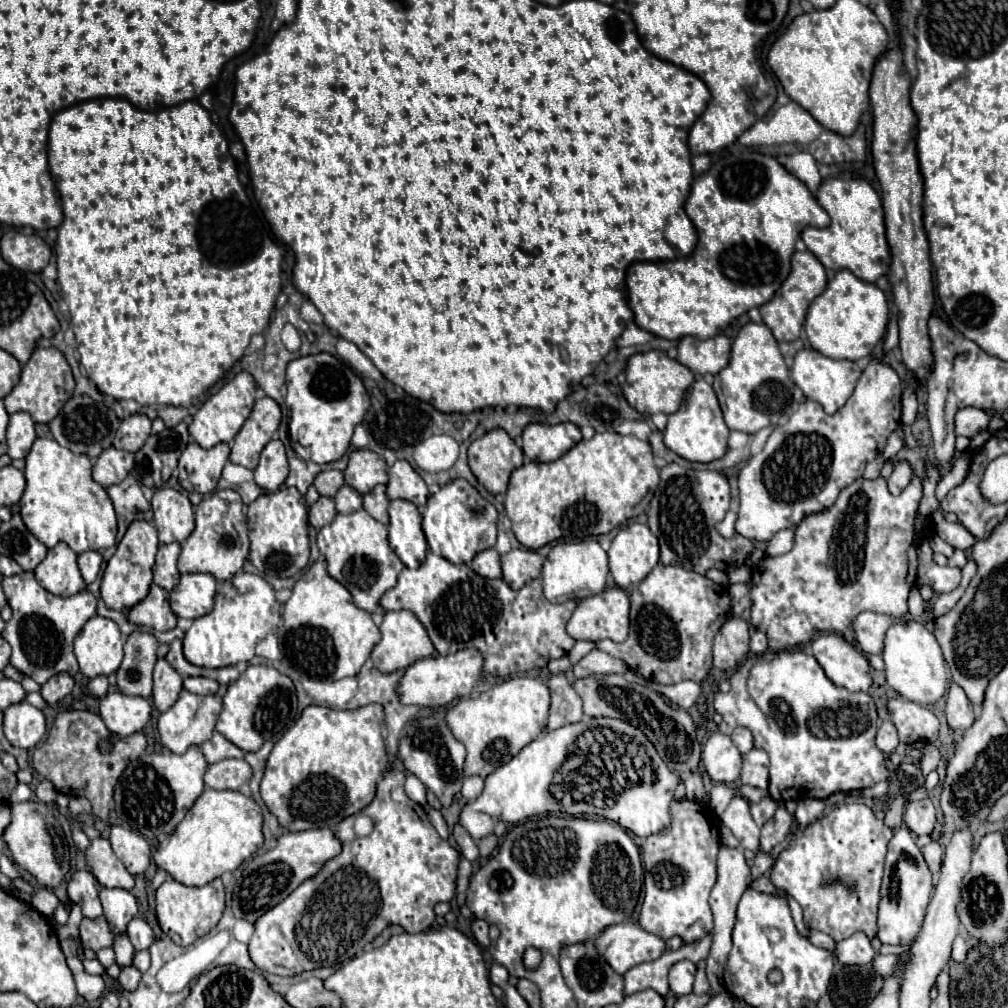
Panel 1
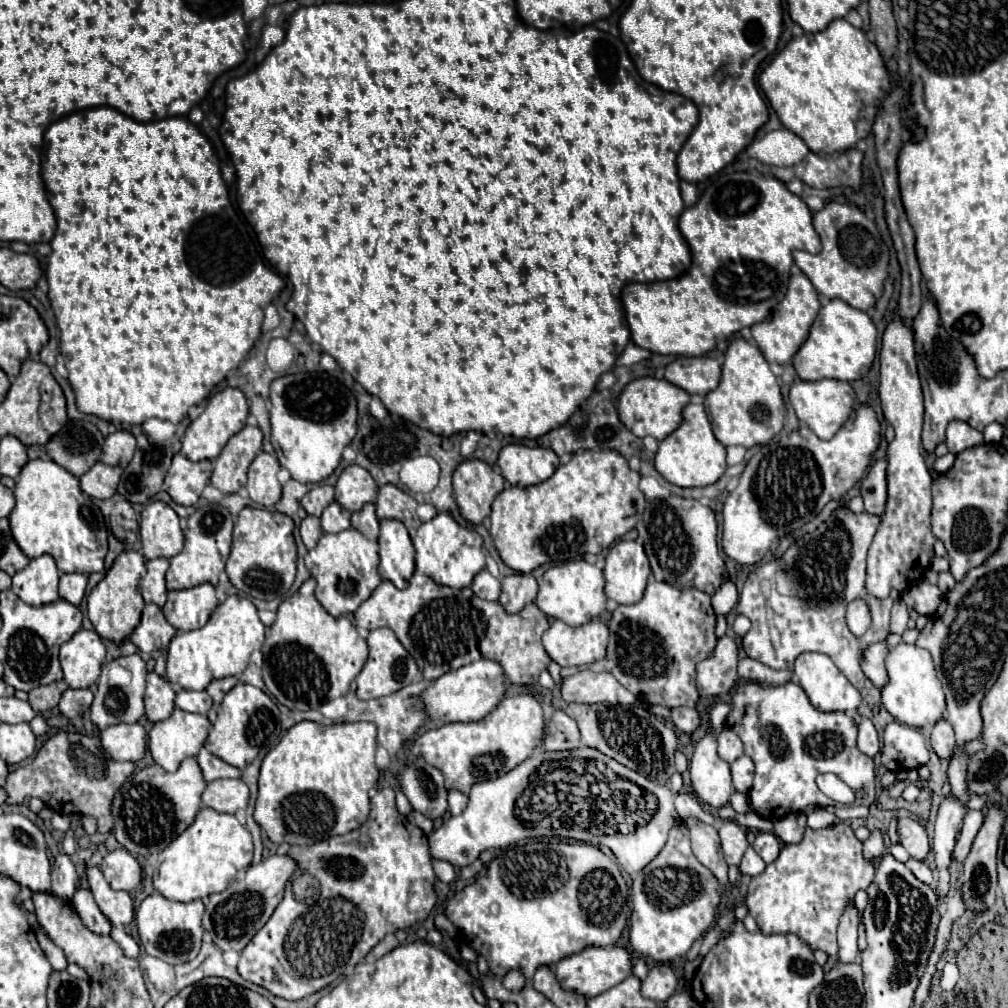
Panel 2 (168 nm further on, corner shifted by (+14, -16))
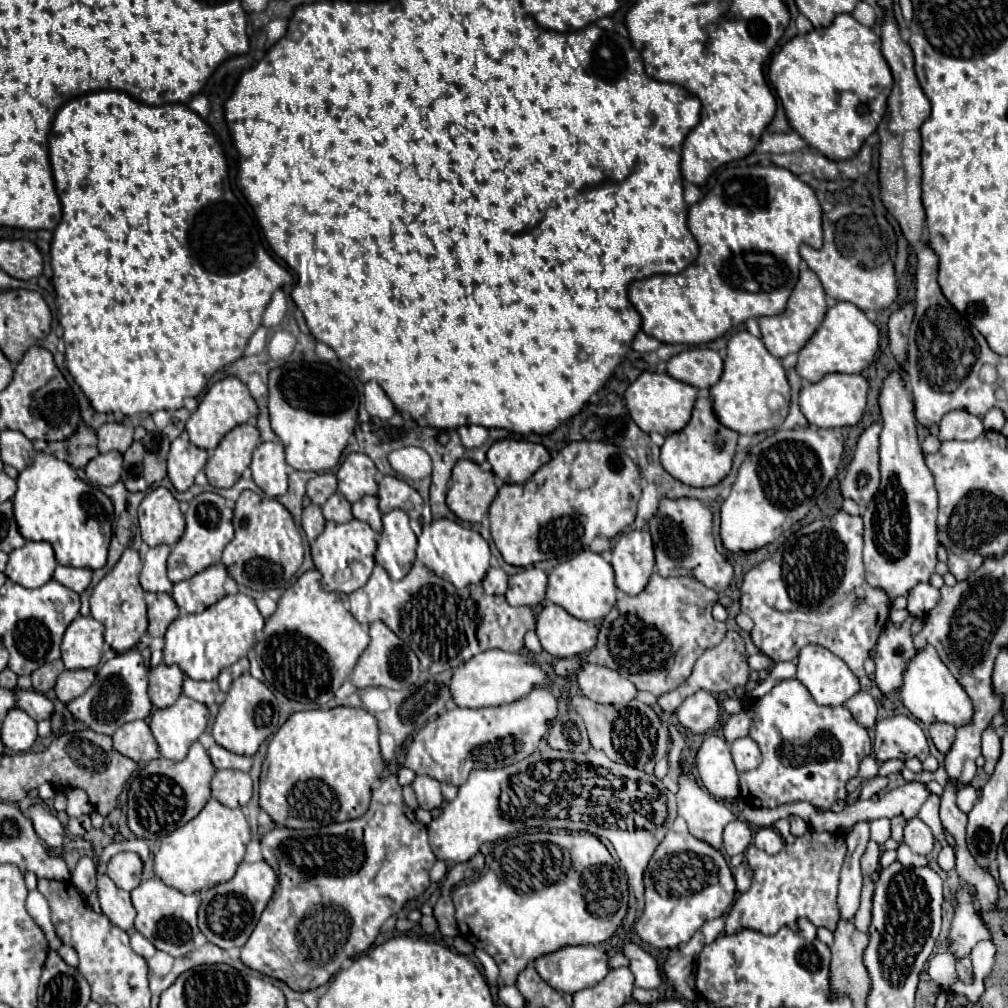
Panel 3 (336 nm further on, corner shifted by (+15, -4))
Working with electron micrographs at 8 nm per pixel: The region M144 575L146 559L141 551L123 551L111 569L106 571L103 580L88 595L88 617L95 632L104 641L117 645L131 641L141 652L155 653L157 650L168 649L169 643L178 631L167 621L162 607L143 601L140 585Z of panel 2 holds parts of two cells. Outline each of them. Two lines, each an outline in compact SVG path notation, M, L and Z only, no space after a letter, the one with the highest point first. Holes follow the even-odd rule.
M131 549L123 551L111 569L106 571L103 580L88 595L89 621L93 624L95 632L104 641L121 645L128 641L134 628L141 623L142 611L146 604L141 597L140 589L144 575L146 575L146 559L142 556L141 551L136 552Z
M146 603L141 623L134 628L128 641L135 644L143 653L155 653L157 650L168 649L176 632L177 629L165 618L162 607Z

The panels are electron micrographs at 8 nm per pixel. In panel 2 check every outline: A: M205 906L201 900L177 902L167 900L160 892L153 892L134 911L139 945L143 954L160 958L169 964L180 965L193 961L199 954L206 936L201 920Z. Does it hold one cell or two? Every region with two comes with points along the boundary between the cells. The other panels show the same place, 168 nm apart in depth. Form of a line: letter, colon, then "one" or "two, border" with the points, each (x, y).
A: one

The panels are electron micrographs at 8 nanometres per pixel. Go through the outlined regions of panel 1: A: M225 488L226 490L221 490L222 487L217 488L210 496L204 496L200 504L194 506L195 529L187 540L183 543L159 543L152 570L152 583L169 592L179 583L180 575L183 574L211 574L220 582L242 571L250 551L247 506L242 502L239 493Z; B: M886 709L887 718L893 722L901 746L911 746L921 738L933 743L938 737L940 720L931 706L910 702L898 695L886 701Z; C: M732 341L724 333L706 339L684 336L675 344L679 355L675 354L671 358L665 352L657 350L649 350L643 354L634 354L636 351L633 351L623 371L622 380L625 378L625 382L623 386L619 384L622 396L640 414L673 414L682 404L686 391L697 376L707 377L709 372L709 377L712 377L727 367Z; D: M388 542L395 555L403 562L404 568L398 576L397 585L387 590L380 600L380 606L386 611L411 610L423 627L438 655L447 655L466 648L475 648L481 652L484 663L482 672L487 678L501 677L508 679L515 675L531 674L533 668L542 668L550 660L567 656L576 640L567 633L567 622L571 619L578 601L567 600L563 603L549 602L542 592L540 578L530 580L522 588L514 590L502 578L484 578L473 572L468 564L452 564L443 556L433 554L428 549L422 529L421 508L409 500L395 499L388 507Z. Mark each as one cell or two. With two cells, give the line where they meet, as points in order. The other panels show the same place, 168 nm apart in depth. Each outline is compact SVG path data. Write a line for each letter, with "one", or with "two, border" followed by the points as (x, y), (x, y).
A: two, border (181, 543), (177, 557), (177, 569), (180, 574)
B: one
C: two, border (674, 356), (685, 365), (696, 376)
D: two, border (428, 550), (425, 554), (425, 559), (417, 567), (404, 567)

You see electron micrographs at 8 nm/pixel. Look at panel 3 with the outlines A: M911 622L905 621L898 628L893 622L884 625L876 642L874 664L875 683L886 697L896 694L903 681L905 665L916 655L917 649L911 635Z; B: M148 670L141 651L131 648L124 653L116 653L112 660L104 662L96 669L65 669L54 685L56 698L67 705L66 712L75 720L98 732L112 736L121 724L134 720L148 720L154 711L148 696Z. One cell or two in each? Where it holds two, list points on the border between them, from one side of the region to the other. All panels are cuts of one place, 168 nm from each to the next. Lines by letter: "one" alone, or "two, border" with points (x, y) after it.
A: one
B: two, border (96, 669), (93, 682), (80, 695), (74, 697), (66, 704)

